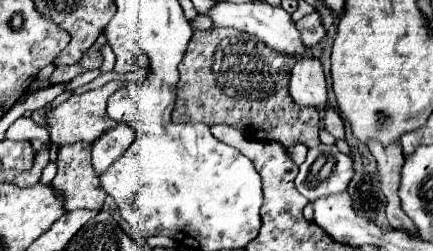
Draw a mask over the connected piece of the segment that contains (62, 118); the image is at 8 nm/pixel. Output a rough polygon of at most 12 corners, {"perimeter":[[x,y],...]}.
{"perimeter":[[111,81],[71,95],[47,111],[51,143],[93,143],[117,123],[107,97],[125,87]]}

